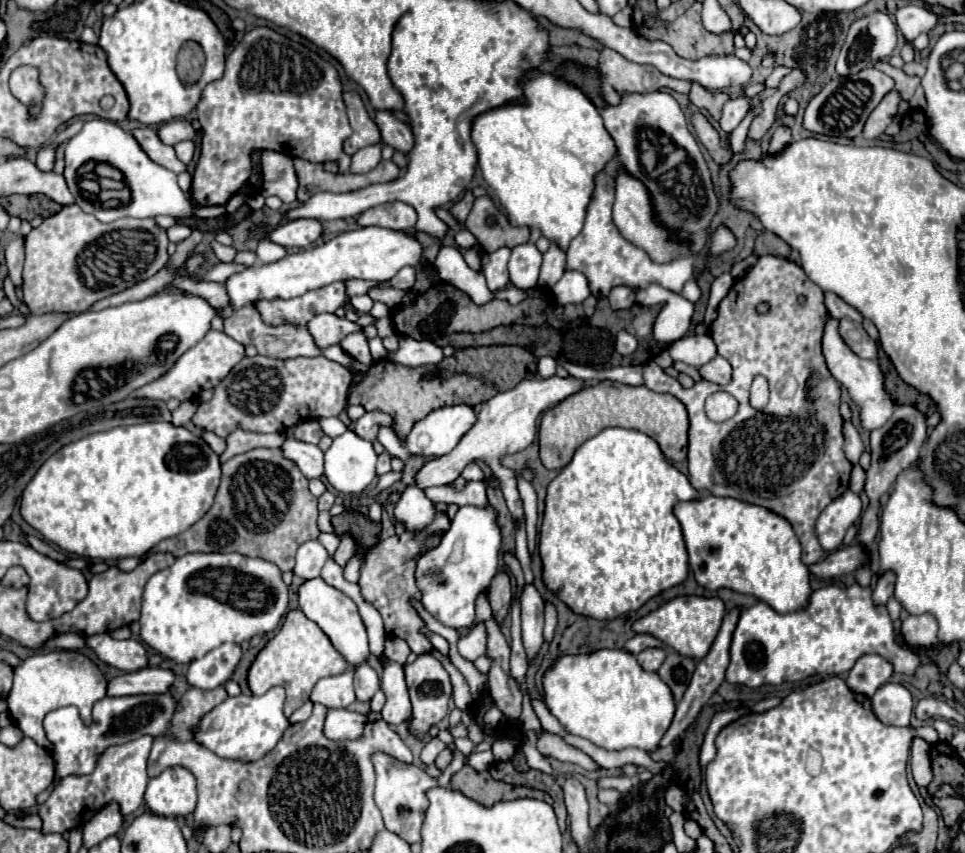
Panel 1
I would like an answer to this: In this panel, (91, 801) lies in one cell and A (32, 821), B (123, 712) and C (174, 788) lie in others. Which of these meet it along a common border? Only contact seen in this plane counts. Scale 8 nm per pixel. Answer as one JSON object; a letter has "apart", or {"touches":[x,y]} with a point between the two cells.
{"A":{"touches":[41,819]},"B":{"touches":[105,750]},"C":{"touches":[145,790]}}

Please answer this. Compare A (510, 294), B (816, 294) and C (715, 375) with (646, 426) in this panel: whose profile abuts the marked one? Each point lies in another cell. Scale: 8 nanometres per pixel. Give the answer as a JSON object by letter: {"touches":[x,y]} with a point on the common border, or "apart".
{"A":"apart","B":{"touches":[666,392]},"C":"apart"}

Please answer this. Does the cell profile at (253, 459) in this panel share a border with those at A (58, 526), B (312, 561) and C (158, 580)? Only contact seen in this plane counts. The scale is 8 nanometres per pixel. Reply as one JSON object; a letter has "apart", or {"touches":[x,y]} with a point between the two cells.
{"A":{"touches":[195,522]},"B":{"touches":[298,549]},"C":{"touches":[233,552]}}

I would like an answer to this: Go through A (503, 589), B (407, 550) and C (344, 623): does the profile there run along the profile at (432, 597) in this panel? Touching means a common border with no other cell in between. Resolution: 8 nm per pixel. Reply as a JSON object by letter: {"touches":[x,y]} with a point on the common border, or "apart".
{"A":{"touches":[490,581]},"B":{"touches":[423,554]},"C":"apart"}

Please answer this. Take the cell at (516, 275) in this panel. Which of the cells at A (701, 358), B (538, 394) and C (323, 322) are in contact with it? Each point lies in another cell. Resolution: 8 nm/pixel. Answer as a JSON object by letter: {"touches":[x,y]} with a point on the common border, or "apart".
{"A":"apart","B":"apart","C":"apart"}

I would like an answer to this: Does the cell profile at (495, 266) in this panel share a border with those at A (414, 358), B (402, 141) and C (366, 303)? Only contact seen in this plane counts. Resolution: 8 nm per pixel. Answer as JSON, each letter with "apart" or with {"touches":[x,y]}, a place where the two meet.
{"A":"apart","B":"apart","C":"apart"}

